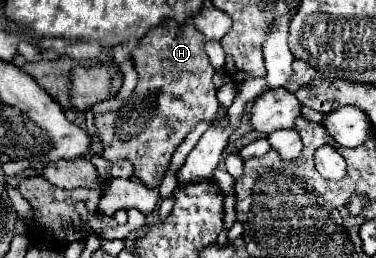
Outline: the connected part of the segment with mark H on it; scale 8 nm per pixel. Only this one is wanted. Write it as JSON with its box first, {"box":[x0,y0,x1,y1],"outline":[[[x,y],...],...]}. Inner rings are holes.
{"box":[95,20,219,188],"outline":[[[165,20],[151,28],[133,50],[137,84],[133,94],[117,108],[95,116],[97,136],[103,144],[103,158],[109,162],[129,160],[133,174],[147,186],[157,188],[169,170],[173,152],[185,136],[209,114],[217,114],[219,100],[213,88],[213,66],[203,50],[205,38],[193,26],[193,20],[177,24]],[[157,66],[157,74],[155,74]]]}

